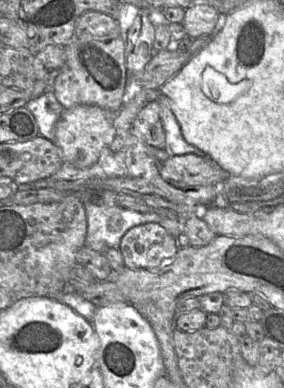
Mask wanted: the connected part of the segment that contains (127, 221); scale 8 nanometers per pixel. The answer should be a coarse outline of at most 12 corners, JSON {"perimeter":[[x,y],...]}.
{"perimeter":[[85,200],[85,245],[119,248],[125,233],[162,216]]}

